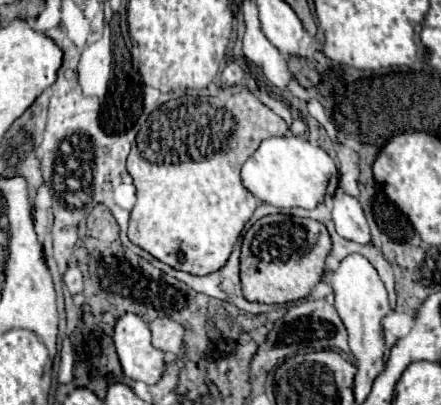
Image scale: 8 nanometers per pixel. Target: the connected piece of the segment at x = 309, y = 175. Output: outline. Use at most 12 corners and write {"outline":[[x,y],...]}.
{"outline":[[297,136],[261,142],[243,186],[279,213],[332,212],[339,172]]}

